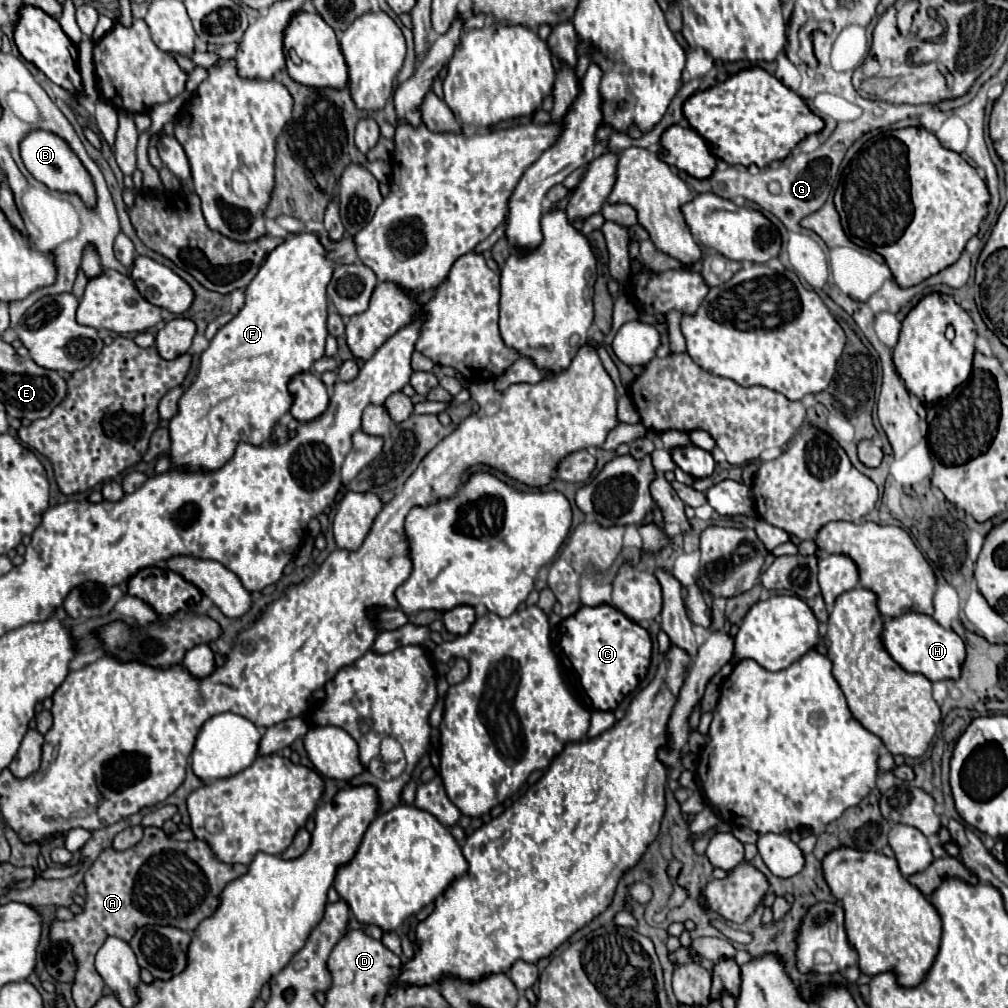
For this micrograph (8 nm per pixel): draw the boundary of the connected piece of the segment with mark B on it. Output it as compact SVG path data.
M31 130L19 144L19 154L21 160L25 164L25 168L29 170L29 174L43 182L49 190L57 190L57 192L67 192L67 194L77 194L83 204L87 208L95 208L97 202L97 194L95 194L95 184L91 174L87 172L87 168L83 166L83 162L77 158L77 154L71 150L71 146L57 134L47 132L47 130Z

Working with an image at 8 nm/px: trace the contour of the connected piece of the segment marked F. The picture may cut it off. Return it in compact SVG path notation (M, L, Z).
M315 232L289 234L289 236L267 256L265 264L261 266L261 270L257 272L257 276L251 280L251 284L249 284L247 290L245 290L245 296L247 296L245 308L243 308L229 324L225 324L225 326L215 334L215 338L209 342L207 350L201 354L199 374L197 374L195 382L187 388L187 392L185 392L185 394L181 396L181 400L179 400L179 414L177 414L177 416L171 420L171 424L169 424L169 432L171 432L171 450L169 450L169 452L171 452L171 458L173 458L173 466L187 466L187 468L191 468L191 470L217 470L217 468L221 468L221 466L233 456L233 452L235 452L235 448L237 448L239 442L263 444L263 442L271 436L271 432L273 432L275 424L279 422L279 418L281 418L281 416L291 408L291 404L293 404L293 396L291 396L291 392L287 390L289 380L291 380L295 374L309 370L309 368L313 366L313 362L319 360L319 358L323 358L323 354L325 354L325 338L327 338L327 324L325 324L325 322L327 322L327 294L325 294L325 290L327 290L327 284L329 284L329 280L331 280L331 274L333 274L333 262L327 258L327 252L325 252L325 248L323 248L323 244L319 242L319 236L317 236Z

